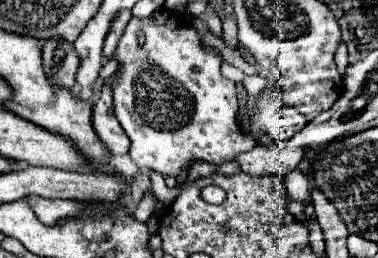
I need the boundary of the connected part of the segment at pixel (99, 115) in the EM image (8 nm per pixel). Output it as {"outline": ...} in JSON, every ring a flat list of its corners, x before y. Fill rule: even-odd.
{"outline":[[104,85,100,91,100,97,94,103,94,113,92,113,92,123,106,147,110,149,112,155,122,155,128,153,130,149,130,139,126,137,124,129,118,125,118,119,114,117,112,109,112,93,110,87]]}

